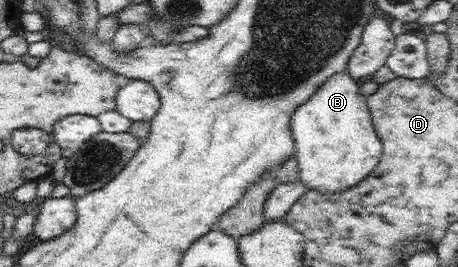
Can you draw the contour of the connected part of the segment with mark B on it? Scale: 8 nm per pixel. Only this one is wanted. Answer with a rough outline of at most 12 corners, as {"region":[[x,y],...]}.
{"region":[[348,70],[291,118],[306,189],[341,193],[383,153]]}

